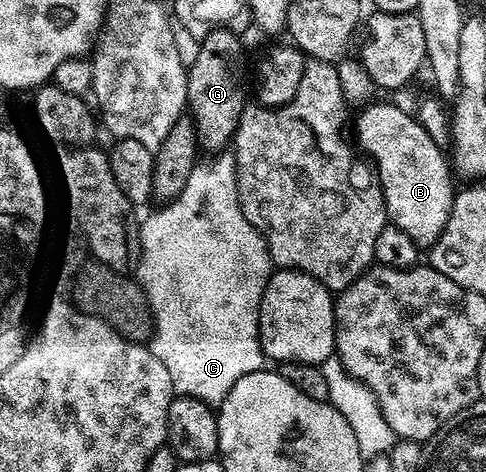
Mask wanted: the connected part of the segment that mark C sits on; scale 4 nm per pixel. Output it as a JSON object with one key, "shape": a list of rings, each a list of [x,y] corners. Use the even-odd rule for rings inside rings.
{"shape":[[[225,153],[214,154],[217,155],[214,159],[202,158],[196,162],[182,192],[176,198],[170,198],[164,204],[166,207],[151,212],[146,219],[143,219],[139,227],[141,232],[141,262],[137,264],[135,272],[136,278],[139,280],[141,288],[145,290],[145,295],[153,309],[155,332],[151,340],[151,350],[155,353],[155,357],[159,357],[159,361],[163,361],[163,366],[167,368],[174,392],[177,395],[195,396],[195,398],[210,405],[219,405],[240,377],[247,377],[247,373],[255,373],[266,366],[267,360],[261,348],[261,334],[259,333],[259,305],[263,301],[263,293],[267,289],[269,276],[275,270],[274,261],[269,256],[269,244],[265,242],[264,234],[258,231],[255,225],[251,225],[251,221],[247,219],[241,208],[241,197],[237,188],[238,168],[236,158],[232,154],[221,154]]]}

